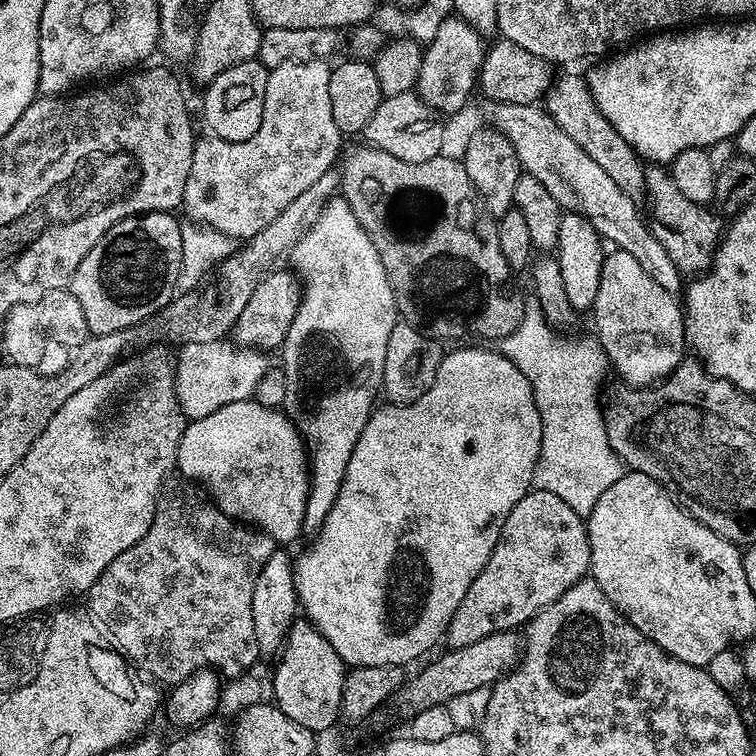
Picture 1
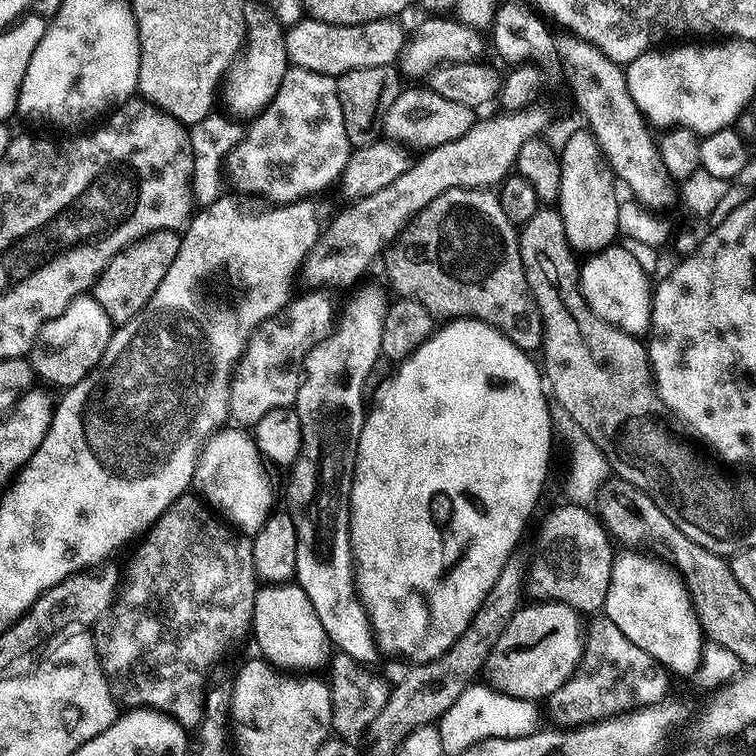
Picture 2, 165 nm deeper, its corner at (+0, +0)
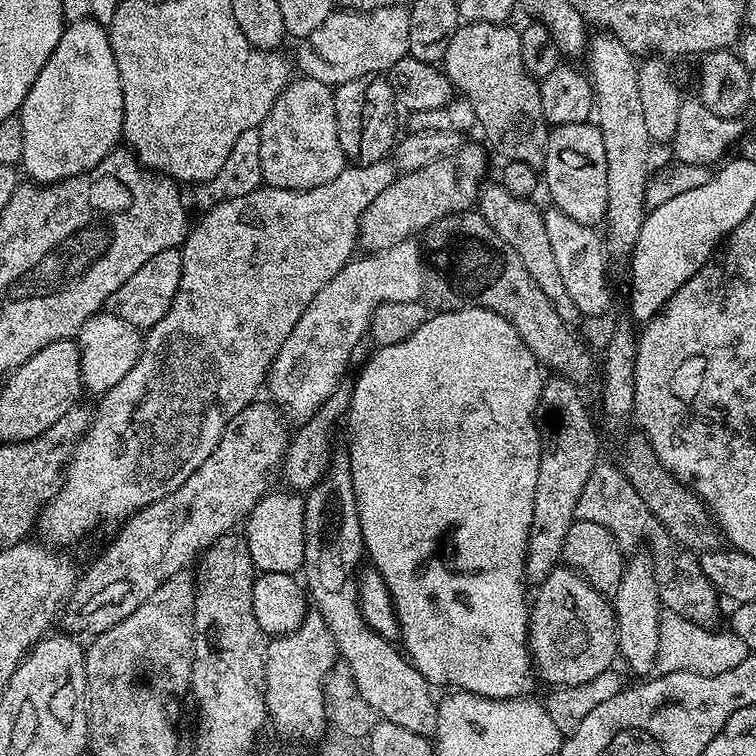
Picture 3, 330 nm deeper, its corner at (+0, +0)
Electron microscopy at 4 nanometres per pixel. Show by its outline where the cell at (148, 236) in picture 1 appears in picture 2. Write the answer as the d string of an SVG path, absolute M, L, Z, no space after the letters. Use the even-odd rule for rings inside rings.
M176 230L152 232L150 235L129 244L104 267L102 274L95 282L94 295L98 306L102 306L102 310L111 318L113 325L125 324L127 320L133 320L139 312L143 312L150 302L154 290L158 290L158 282L162 282L162 278L166 278L166 270L170 270L170 262L174 262L174 257L177 256L180 238L181 233Z

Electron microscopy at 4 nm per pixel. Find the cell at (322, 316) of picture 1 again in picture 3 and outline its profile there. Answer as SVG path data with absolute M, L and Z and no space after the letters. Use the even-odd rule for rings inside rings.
M347 451L331 453L324 479L309 488L304 496L304 533L303 583L315 611L326 618L330 634L334 634L339 659L354 670L354 682L358 682L362 698L374 706L380 720L389 720L398 726L406 726L406 730L414 730L414 734L431 737L436 731L438 707L437 697L432 697L433 685L418 674L412 661L395 643L370 630L360 613L356 577L361 567L360 559L363 561L366 553Z

